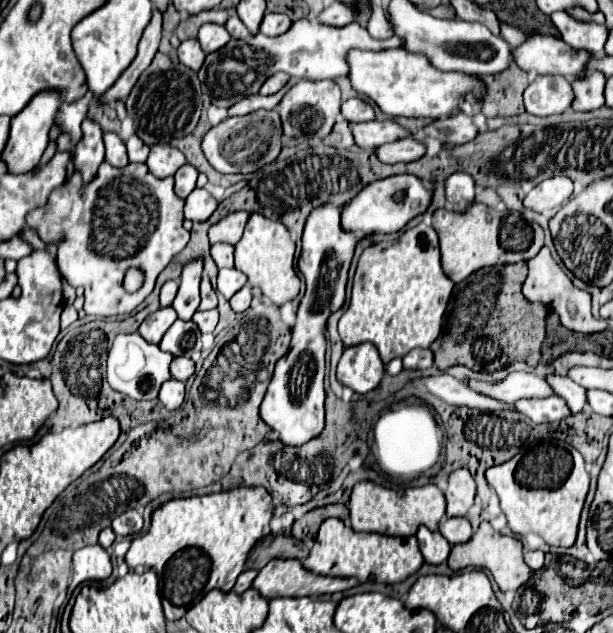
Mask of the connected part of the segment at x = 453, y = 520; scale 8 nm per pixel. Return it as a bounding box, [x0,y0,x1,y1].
[440,517,474,545]

